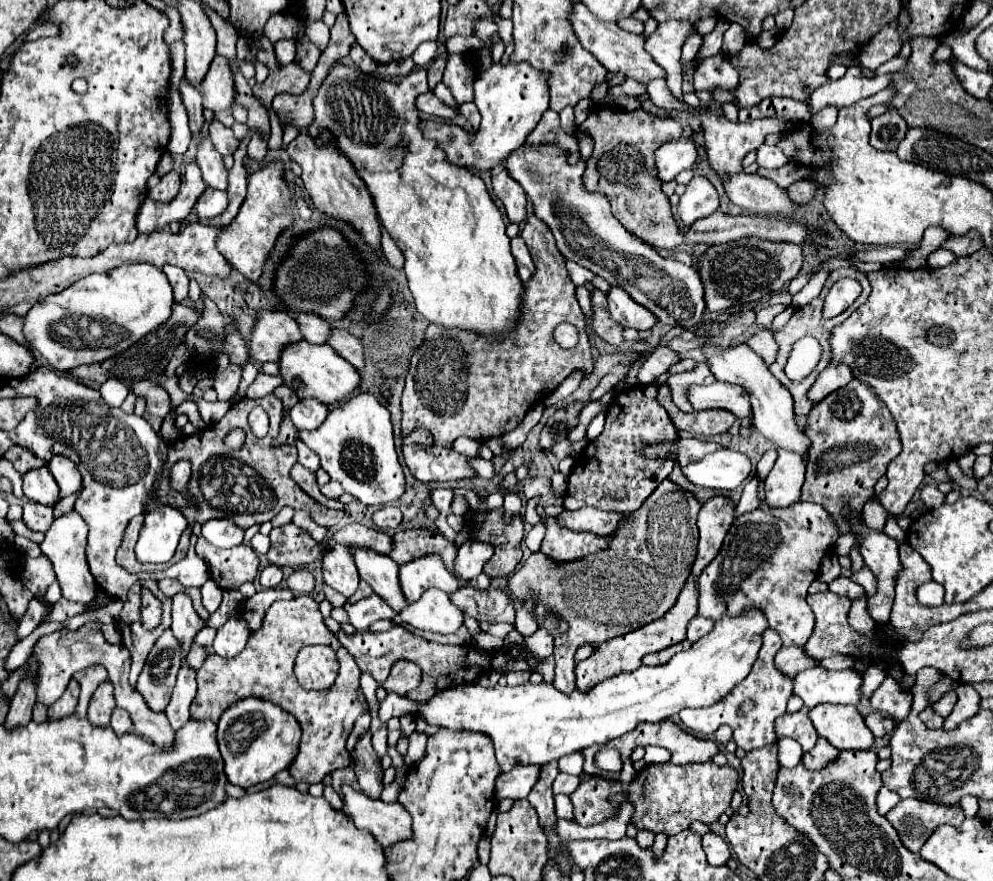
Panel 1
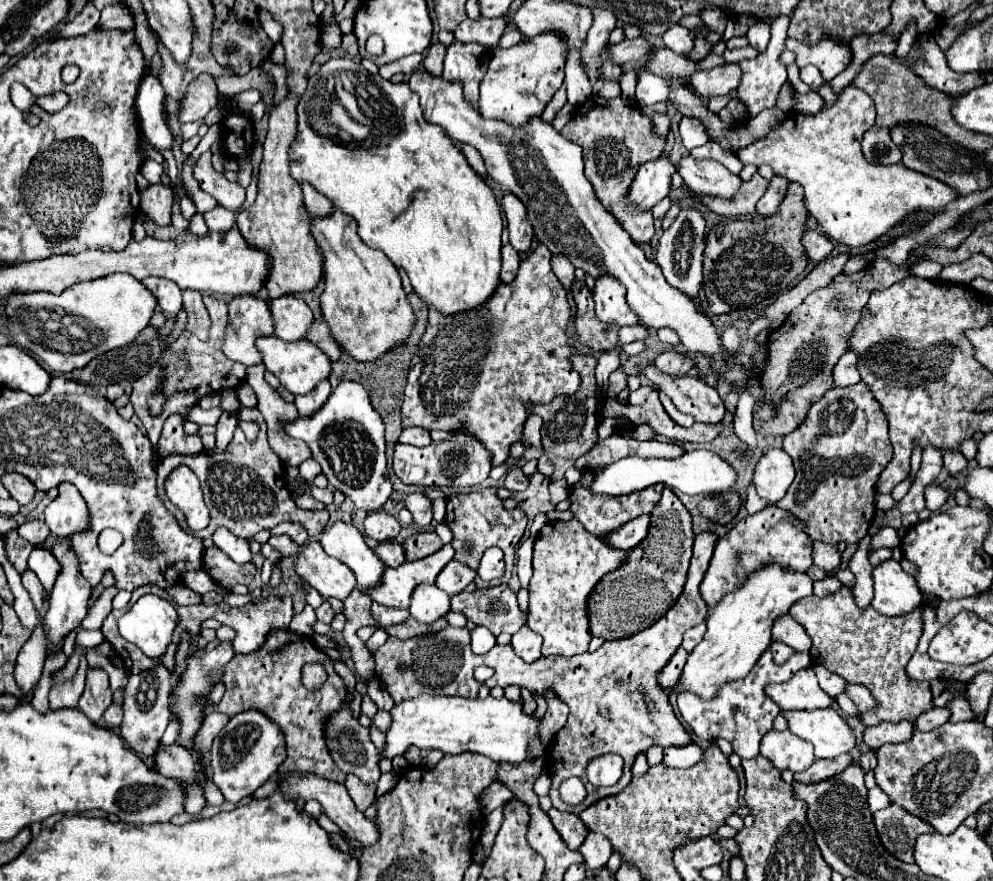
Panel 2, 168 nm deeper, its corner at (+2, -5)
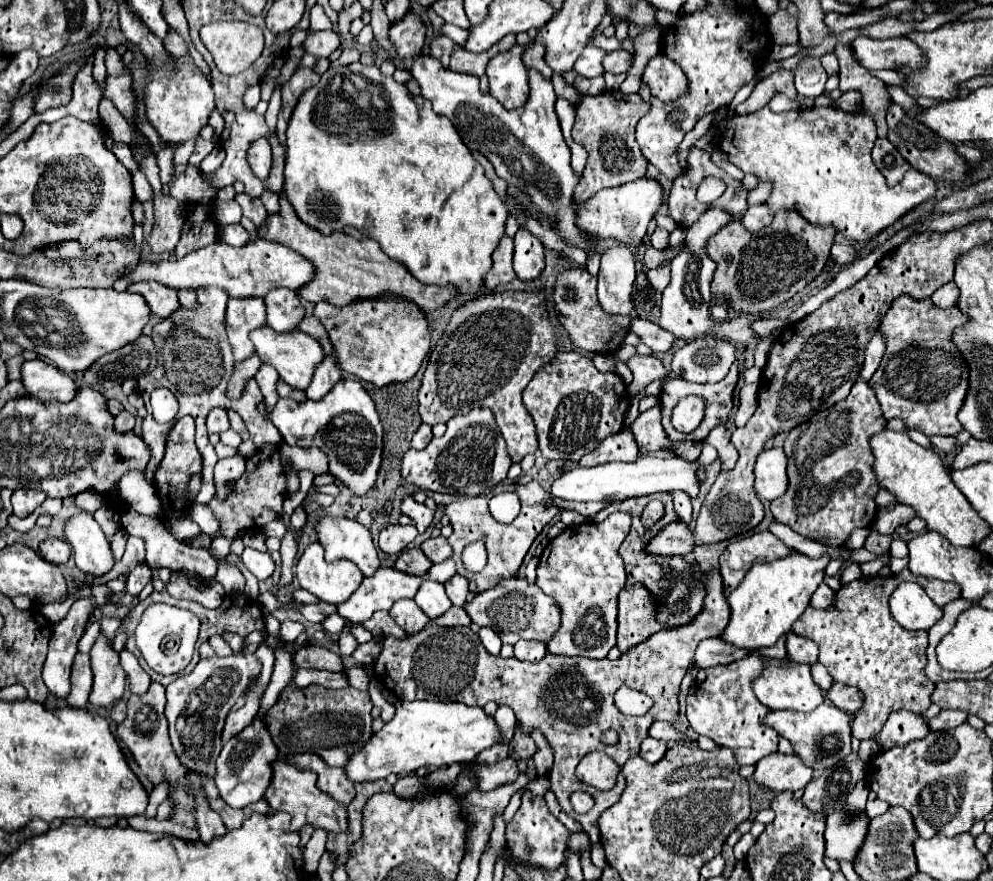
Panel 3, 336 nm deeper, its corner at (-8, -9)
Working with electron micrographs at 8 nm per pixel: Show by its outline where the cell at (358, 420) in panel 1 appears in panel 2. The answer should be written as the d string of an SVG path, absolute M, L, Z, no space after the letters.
M343 381L331 393L329 401L309 419L297 419L287 427L287 433L309 445L313 459L321 465L323 475L337 491L347 495L357 509L377 511L393 493L387 473L383 419L373 409L363 385Z

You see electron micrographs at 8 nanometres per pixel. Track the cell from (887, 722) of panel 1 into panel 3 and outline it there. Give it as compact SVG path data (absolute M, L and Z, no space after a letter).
M895 711L889 715L883 729L877 733L875 741L879 749L891 749L897 745L907 745L909 741L927 737L929 727L921 715L909 711Z

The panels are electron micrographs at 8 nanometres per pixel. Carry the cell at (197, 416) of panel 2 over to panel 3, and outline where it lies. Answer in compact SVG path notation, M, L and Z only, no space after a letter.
M215 408L209 417L207 417L207 431L209 433L223 433L229 429L229 419L227 419L227 411L222 408Z

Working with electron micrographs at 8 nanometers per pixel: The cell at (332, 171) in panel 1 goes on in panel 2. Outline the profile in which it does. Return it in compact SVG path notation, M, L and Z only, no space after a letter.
M333 207L333 211L323 217L311 215L309 225L311 225L311 235L317 239L317 245L321 247L321 255L325 259L327 283L321 295L323 319L331 327L331 335L341 345L341 349L347 351L355 361L373 361L391 347L405 343L405 339L409 337L415 325L415 315L401 287L401 277L393 261L381 249L367 247L367 243L357 233L357 221L351 215L337 211L337 207Z

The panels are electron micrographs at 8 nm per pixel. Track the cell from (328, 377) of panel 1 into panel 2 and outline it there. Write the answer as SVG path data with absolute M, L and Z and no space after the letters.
M259 337L257 349L263 355L263 365L267 367L267 371L271 371L293 395L307 395L309 391L313 391L313 387L317 387L317 383L321 383L321 379L331 377L331 359L319 347L313 347L313 343L309 343L307 339L289 343L277 337Z

